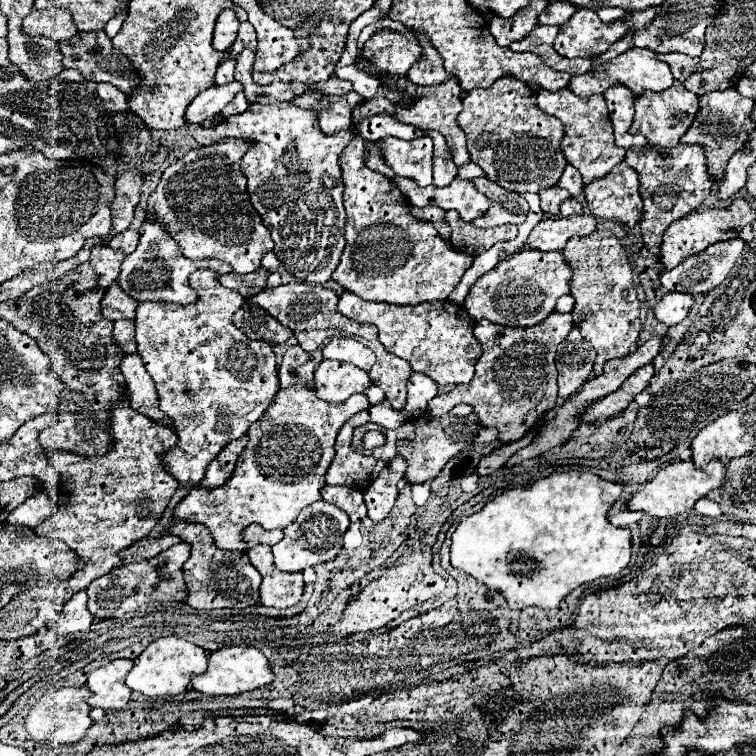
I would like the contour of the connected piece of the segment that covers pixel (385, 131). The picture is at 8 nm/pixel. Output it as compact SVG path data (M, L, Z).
M373 116L373 118L361 122L357 134L363 136L363 138L369 138L369 140L381 140L385 136L413 140L413 138L423 136L425 132L421 128L407 126L407 124L399 122L399 120L391 120L391 116Z

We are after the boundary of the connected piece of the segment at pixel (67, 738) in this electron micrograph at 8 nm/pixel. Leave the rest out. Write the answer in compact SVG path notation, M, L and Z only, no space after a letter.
M61 688L53 692L45 692L29 716L25 718L27 732L35 742L51 742L51 744L77 744L79 740L85 738L89 726L91 726L91 706L87 704L89 698L89 688Z

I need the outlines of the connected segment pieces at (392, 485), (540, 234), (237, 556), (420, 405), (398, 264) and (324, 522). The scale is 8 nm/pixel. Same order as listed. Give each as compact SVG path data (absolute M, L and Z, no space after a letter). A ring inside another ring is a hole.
M397 456L391 464L377 476L377 480L363 492L365 506L369 510L369 518L373 522L381 522L393 508L397 498L397 482L405 474L405 458Z
M569 216L569 218L555 218L555 220L541 220L529 234L527 242L517 250L539 250L539 252L553 252L563 250L567 240L575 234L591 234L595 232L597 220L593 216Z
M175 524L171 528L181 542L191 544L191 556L183 564L183 576L189 590L187 604L199 610L213 608L247 608L259 602L261 574L249 562L245 552L227 552L211 544L211 534L201 524Z
M413 374L407 382L407 400L405 400L405 416L407 418L417 418L425 414L427 404L431 398L435 398L439 392L439 386L423 374Z
M353 138L351 144L343 150L339 156L339 166L343 174L343 204L347 210L347 226L345 226L345 238L347 246L343 250L341 262L337 270L333 272L333 280L339 282L349 292L361 296L363 300L375 300L375 302L389 302L389 304L401 304L401 306L415 306L423 302L435 302L435 300L447 300L447 296L455 290L459 284L463 272L473 264L473 258L453 250L435 230L431 222L419 222L409 212L409 202L401 194L401 190L395 186L393 180L387 180L383 174L367 168L363 164L363 138Z
M323 500L311 504L311 508L303 510L297 520L285 528L285 538L273 546L275 566L283 572L303 572L309 566L335 558L343 548L343 534L347 528L349 516L345 516L345 512Z

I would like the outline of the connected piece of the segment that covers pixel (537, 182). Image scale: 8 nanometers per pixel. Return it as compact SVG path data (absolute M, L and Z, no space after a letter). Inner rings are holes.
M505 76L487 90L467 92L457 122L467 136L471 160L483 168L489 180L505 190L541 192L555 186L567 166L559 148L565 134L563 124L537 106L537 92L523 80Z

